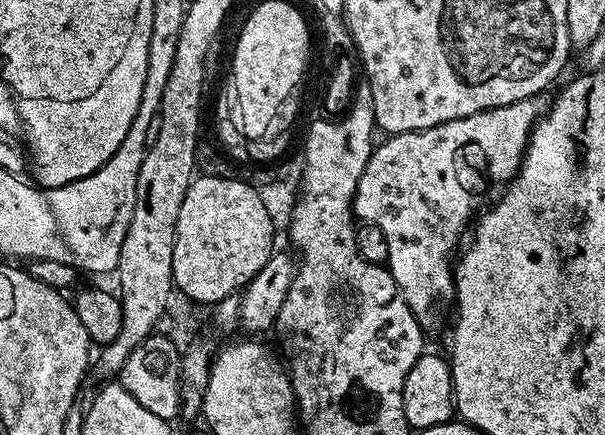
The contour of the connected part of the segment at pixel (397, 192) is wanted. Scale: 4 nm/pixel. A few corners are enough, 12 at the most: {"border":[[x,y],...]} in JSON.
{"border":[[545,94],[390,135],[353,214],[422,329],[525,158]]}

